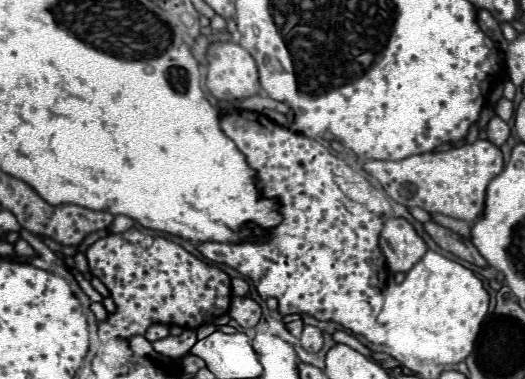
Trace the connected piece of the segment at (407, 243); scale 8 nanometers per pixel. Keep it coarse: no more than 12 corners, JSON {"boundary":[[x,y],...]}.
{"boundary":[[388,218],[380,248],[388,268],[408,272],[426,242],[406,218]]}

